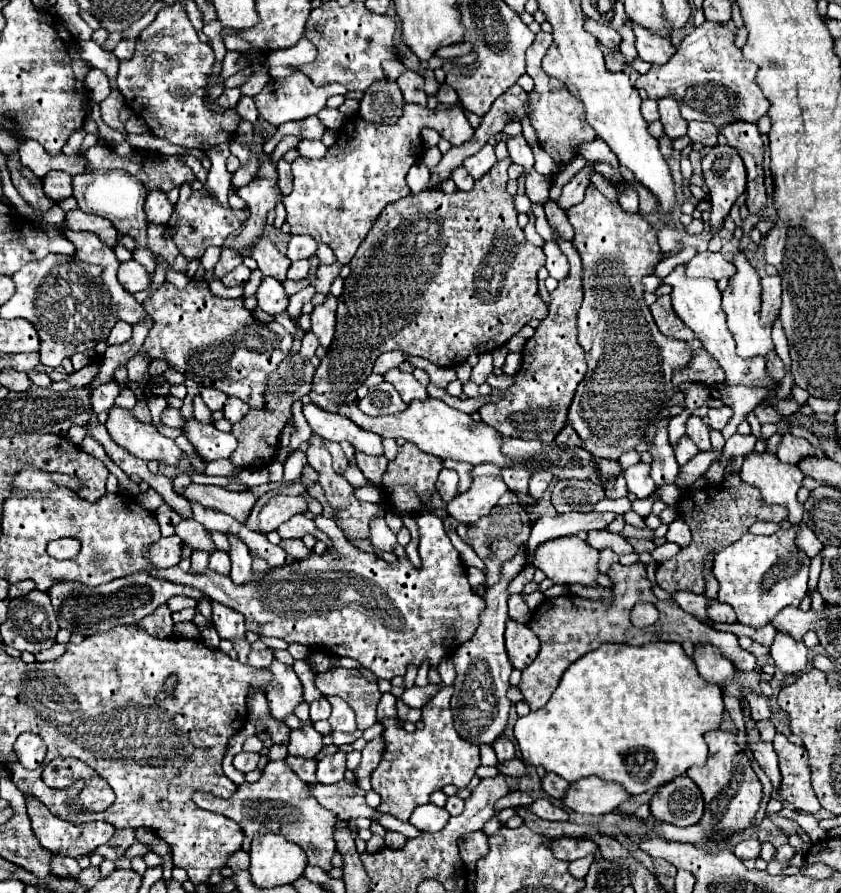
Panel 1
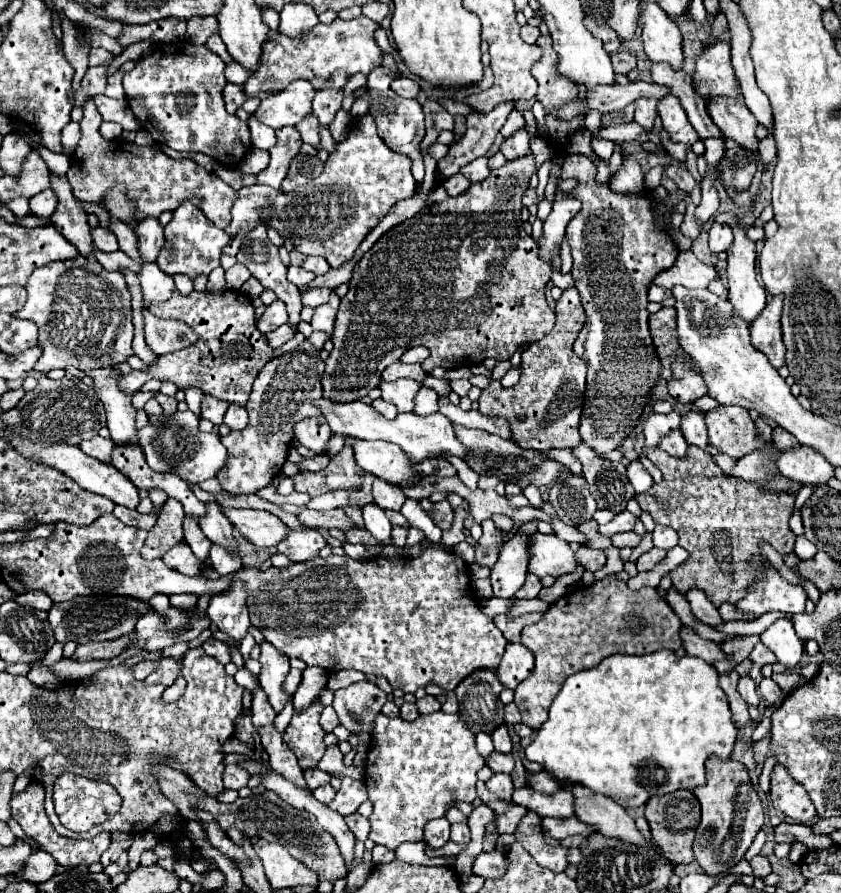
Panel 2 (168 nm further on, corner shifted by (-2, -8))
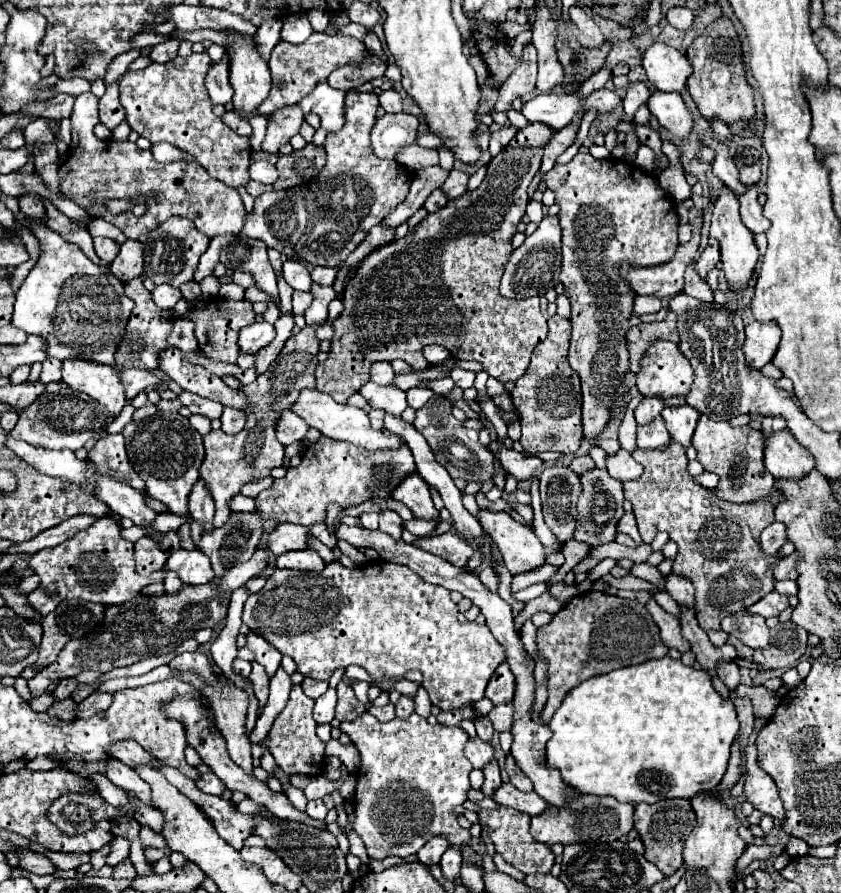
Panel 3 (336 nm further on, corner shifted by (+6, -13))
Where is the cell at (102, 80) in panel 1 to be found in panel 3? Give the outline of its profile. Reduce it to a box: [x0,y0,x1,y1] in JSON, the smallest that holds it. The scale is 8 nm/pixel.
[100,82,124,130]

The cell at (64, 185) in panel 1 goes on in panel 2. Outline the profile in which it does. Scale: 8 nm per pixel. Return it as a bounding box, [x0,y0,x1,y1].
[30,189,58,217]

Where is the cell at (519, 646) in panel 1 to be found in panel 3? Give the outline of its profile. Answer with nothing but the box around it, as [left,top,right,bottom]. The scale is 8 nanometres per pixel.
[486,662,516,704]

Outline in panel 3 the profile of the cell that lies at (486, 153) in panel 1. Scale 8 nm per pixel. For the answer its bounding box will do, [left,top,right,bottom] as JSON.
[442,170,468,200]

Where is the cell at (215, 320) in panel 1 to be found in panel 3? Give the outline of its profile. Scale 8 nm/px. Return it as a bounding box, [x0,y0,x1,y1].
[166,298,256,364]

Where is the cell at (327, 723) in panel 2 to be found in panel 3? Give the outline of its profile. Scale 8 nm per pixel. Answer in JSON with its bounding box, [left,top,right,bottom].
[314,688,336,724]

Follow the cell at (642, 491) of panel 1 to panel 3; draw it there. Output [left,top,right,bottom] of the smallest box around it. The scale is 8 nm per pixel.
[606,450,642,482]

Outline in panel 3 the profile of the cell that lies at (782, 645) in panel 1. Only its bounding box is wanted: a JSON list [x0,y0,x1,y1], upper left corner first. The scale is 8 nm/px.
[722,610,770,648]

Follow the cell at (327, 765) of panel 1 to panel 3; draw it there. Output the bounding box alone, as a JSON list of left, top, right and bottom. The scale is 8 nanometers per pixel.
[306,800,328,820]

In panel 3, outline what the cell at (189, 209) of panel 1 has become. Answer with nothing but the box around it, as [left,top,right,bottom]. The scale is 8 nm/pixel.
[144,216,210,288]

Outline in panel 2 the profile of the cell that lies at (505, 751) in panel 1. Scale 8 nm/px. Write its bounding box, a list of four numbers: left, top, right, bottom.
[492,725,512,753]

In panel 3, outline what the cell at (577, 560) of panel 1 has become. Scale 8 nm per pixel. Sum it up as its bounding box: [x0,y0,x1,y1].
[478,510,546,576]

